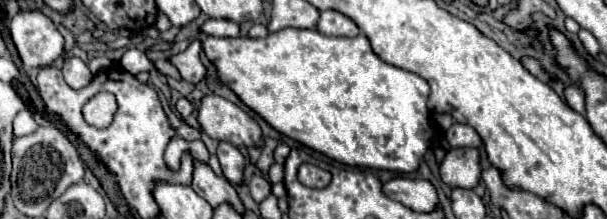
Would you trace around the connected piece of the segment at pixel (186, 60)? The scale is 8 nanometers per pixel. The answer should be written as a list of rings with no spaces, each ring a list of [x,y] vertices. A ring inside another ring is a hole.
[[[195,38],[185,52],[171,56],[171,64],[177,66],[183,80],[193,82],[193,84],[199,84],[207,74],[207,68],[203,66],[203,62],[199,58],[199,52],[201,52],[201,42]]]

